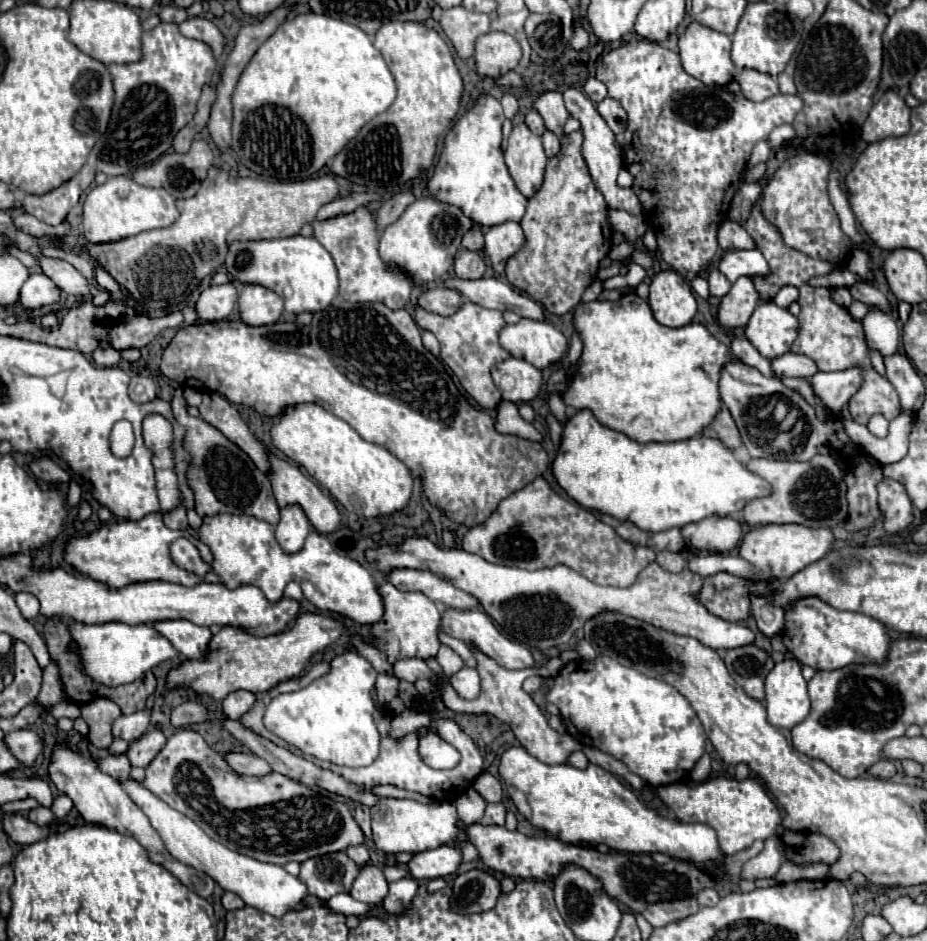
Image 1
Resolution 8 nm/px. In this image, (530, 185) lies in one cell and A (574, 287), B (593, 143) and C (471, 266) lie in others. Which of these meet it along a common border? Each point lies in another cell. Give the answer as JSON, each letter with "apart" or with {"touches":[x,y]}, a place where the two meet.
{"A":{"touches":[542,180]},"B":"apart","C":"apart"}

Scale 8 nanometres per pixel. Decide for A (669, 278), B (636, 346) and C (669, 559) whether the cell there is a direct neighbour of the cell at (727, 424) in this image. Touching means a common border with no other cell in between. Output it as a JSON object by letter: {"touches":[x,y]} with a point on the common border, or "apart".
{"A":"apart","B":{"touches":[712,420]},"C":"apart"}

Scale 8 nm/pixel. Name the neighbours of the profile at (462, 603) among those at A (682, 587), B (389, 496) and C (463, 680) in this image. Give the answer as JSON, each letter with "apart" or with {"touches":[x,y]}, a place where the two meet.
{"A":{"touches":[439,577]},"B":"apart","C":"apart"}

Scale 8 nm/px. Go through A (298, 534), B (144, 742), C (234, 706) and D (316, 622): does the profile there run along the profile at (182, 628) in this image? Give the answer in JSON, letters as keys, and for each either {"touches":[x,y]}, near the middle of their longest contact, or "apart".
{"A":"apart","B":"apart","C":"apart","D":{"touches":[207,653]}}

